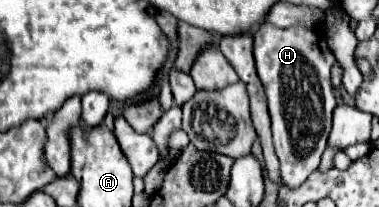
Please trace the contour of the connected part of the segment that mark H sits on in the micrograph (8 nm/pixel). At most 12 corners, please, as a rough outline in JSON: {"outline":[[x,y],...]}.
{"outline":[[262,26],[254,60],[280,178],[320,166],[336,58],[320,30]]}

